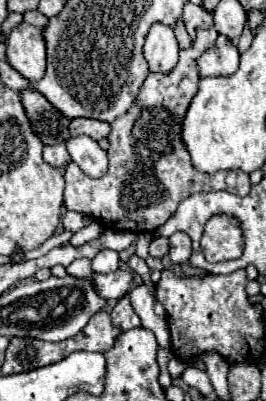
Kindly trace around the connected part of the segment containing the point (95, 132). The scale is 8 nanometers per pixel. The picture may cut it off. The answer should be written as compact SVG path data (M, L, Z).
M73 119L69 129L71 129L71 135L89 135L95 141L111 133L111 125L105 121L97 121L97 119Z

